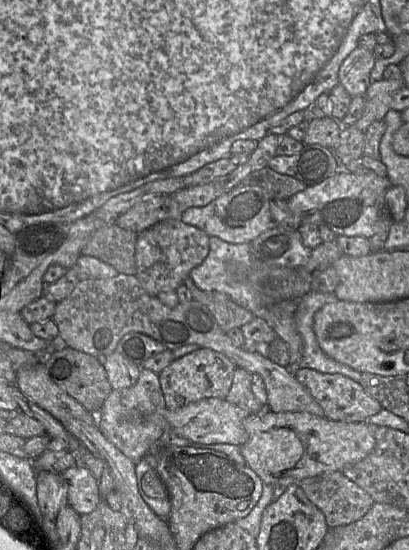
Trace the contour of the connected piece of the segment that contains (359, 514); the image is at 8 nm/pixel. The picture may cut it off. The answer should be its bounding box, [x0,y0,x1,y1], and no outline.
[299,471,375,528]

